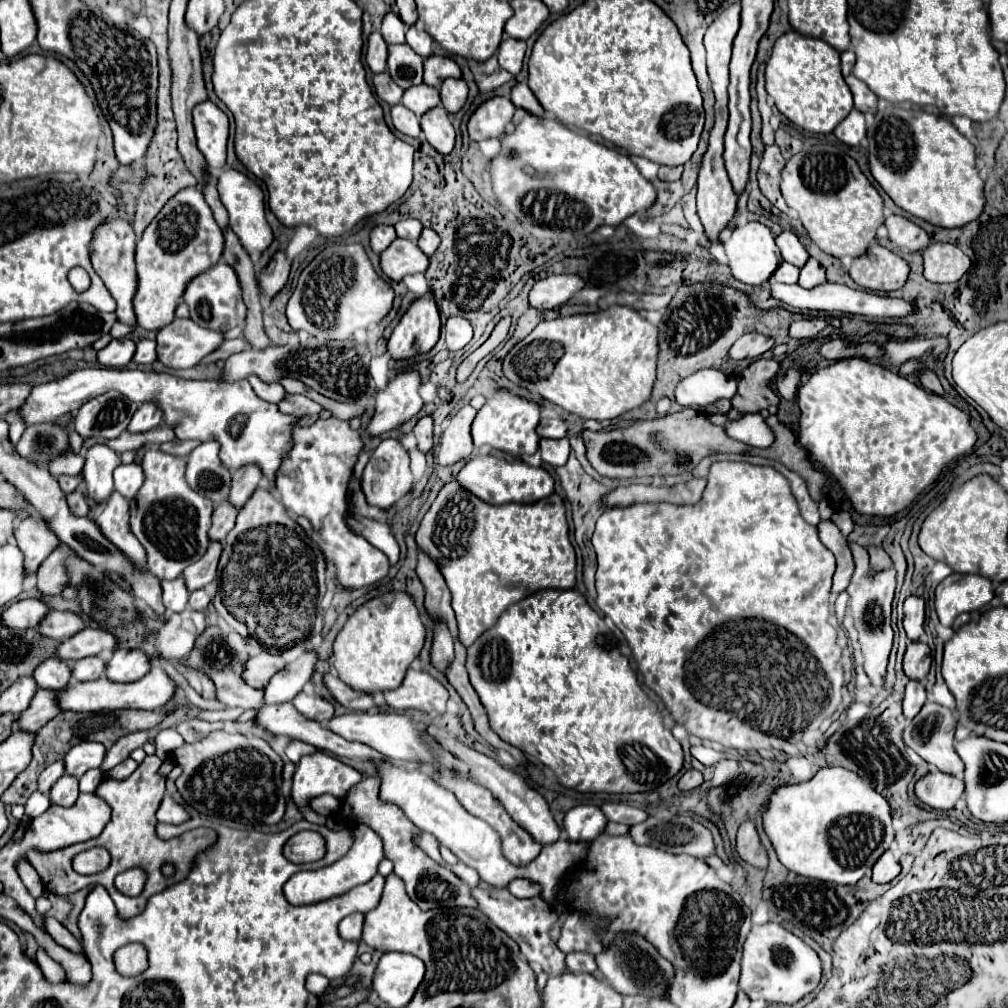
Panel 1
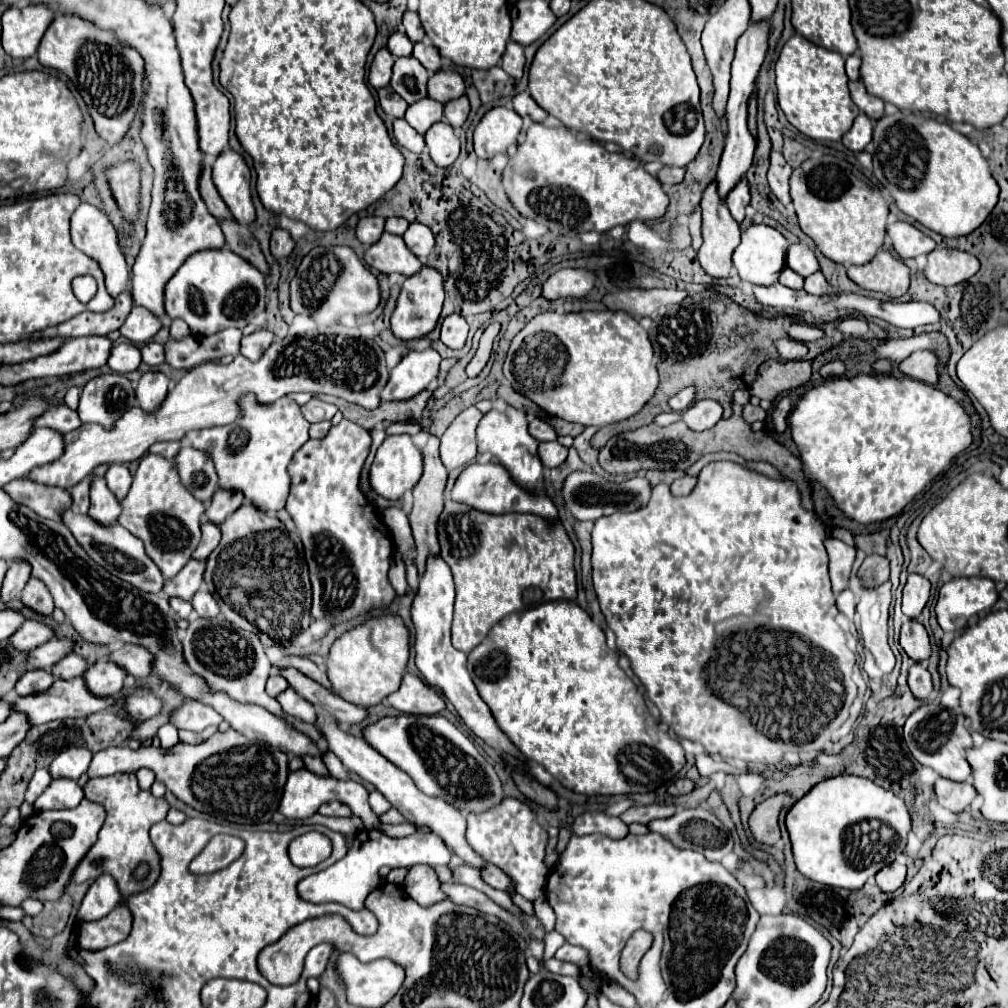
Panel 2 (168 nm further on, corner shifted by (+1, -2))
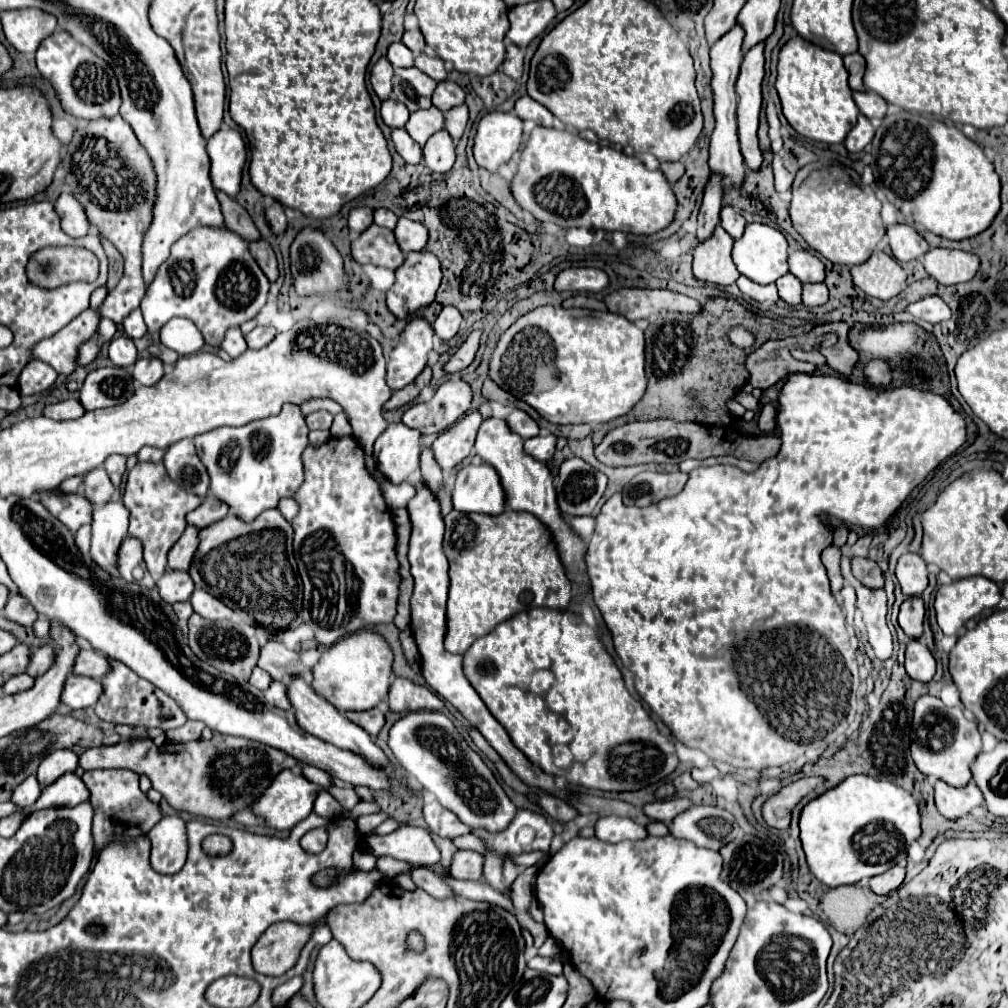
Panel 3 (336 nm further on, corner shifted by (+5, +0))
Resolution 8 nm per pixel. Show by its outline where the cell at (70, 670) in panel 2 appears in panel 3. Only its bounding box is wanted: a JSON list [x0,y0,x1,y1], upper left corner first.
[27,645,55,677]

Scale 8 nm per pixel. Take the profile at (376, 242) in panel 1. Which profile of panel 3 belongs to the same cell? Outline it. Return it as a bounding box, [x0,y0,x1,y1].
[349,207,373,233]

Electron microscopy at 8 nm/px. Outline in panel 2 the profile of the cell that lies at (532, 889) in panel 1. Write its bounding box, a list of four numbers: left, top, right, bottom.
[481,865,515,891]

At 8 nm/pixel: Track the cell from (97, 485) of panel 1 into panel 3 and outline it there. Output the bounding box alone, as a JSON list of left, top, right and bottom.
[91,501,129,575]

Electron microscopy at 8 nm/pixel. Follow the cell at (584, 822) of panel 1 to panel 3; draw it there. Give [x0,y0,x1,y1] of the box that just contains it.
[595,817,649,843]

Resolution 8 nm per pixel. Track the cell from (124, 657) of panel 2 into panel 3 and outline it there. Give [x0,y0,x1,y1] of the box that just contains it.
[71,649,109,679]

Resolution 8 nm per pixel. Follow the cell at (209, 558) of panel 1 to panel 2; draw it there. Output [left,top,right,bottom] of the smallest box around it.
[163,559,205,601]

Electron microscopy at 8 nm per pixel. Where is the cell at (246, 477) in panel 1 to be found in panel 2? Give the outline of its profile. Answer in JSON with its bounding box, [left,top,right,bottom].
[205,487,243,525]

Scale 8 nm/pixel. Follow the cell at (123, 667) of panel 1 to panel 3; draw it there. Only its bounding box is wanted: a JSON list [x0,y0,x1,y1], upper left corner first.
[61,675,101,709]

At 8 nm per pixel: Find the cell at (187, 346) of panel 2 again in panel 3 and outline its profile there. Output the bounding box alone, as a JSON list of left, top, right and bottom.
[221,329,247,359]

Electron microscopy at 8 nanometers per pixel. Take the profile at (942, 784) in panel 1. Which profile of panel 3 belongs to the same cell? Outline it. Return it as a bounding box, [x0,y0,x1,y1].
[935,781,983,821]

